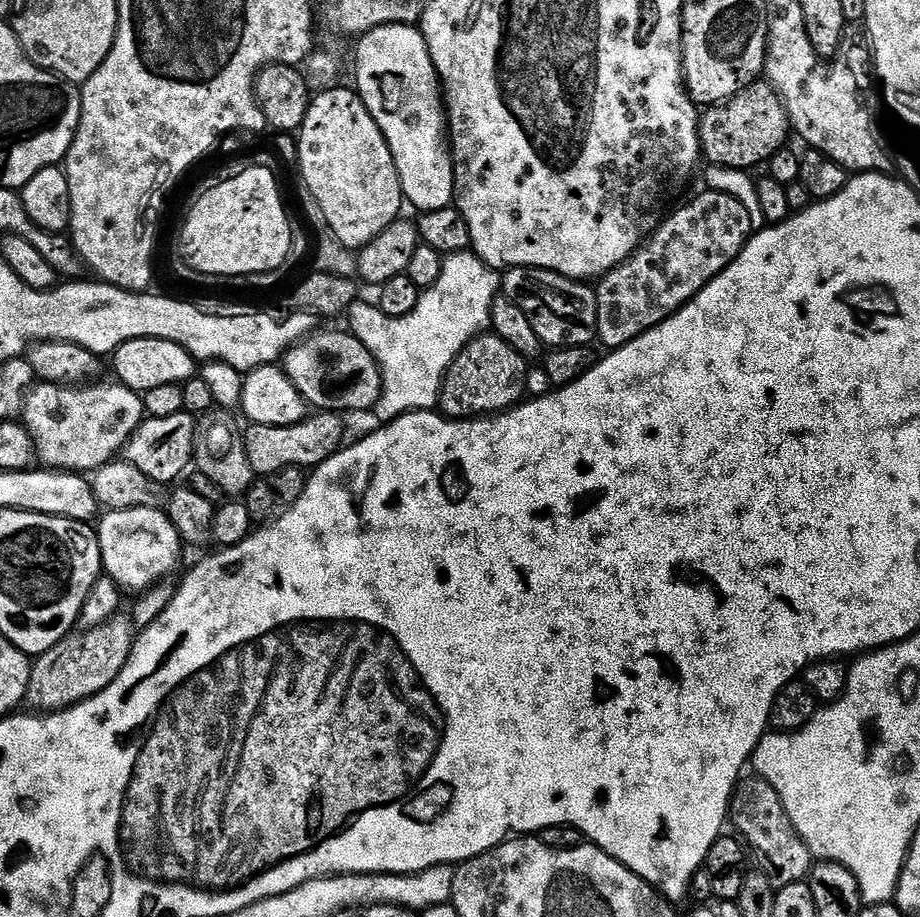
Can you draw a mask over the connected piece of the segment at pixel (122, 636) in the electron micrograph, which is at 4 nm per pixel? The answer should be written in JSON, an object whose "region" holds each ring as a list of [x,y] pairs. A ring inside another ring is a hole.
{"region":[[[124,614],[111,616],[102,626],[69,632],[54,647],[46,650],[46,654],[35,657],[28,683],[27,703],[45,713],[58,712],[106,690],[106,686],[122,674],[122,666],[126,666],[130,658],[133,643],[134,625]]]}

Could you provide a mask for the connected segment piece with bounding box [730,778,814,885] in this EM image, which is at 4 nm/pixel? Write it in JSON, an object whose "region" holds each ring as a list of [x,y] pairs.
{"region":[[[745,779],[732,798],[730,816],[734,824],[736,820],[737,830],[735,829],[735,831],[747,841],[750,848],[750,843],[752,843],[753,849],[751,848],[751,851],[753,853],[756,851],[768,863],[769,869],[767,868],[767,871],[781,885],[793,884],[799,880],[807,881],[814,867],[814,857],[811,850],[798,834],[790,814],[786,814],[786,806],[776,792],[776,788],[768,780],[751,779]]]}

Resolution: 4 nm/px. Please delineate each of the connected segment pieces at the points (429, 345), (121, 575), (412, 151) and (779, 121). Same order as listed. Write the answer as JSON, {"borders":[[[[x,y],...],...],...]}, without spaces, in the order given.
{"borders":[[[[469,250],[467,252],[449,252],[444,256],[442,274],[432,288],[421,291],[418,306],[405,316],[386,316],[375,314],[372,308],[363,302],[357,302],[346,313],[347,327],[357,336],[376,358],[384,373],[384,392],[375,406],[374,416],[380,422],[396,420],[405,412],[432,410],[437,407],[438,393],[442,381],[448,375],[448,367],[458,358],[458,354],[475,336],[481,335],[491,325],[494,300],[502,288],[502,276],[497,269],[491,268],[481,256]]],[[[127,508],[126,510],[105,511],[99,517],[98,535],[100,538],[100,553],[104,563],[103,571],[120,584],[121,589],[139,594],[146,588],[153,588],[162,580],[167,580],[172,571],[180,564],[180,548],[182,541],[178,530],[170,522],[167,511],[160,508]]],[[[383,24],[364,33],[359,37],[357,44],[360,45],[356,48],[354,88],[362,98],[366,110],[370,110],[374,122],[378,122],[390,146],[390,154],[398,170],[405,201],[409,205],[413,204],[414,207],[420,208],[421,213],[449,207],[456,195],[456,165],[450,147],[450,129],[442,95],[442,81],[430,58],[430,50],[424,41],[424,33],[419,27],[410,24]]],[[[767,82],[746,86],[719,104],[703,109],[700,116],[700,147],[713,165],[722,168],[752,170],[755,164],[763,165],[774,153],[789,143],[790,121],[780,93]]]]}

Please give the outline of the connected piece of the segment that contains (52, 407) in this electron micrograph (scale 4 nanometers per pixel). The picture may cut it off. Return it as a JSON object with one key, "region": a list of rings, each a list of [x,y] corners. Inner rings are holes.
{"region":[[[47,382],[33,384],[27,398],[24,399],[22,420],[28,431],[32,433],[33,440],[36,441],[39,463],[44,463],[41,465],[52,470],[91,474],[103,464],[111,464],[117,459],[125,451],[128,439],[136,433],[136,428],[144,423],[146,413],[141,393],[130,390],[119,382],[96,383],[100,382],[88,382],[83,386]]]}

